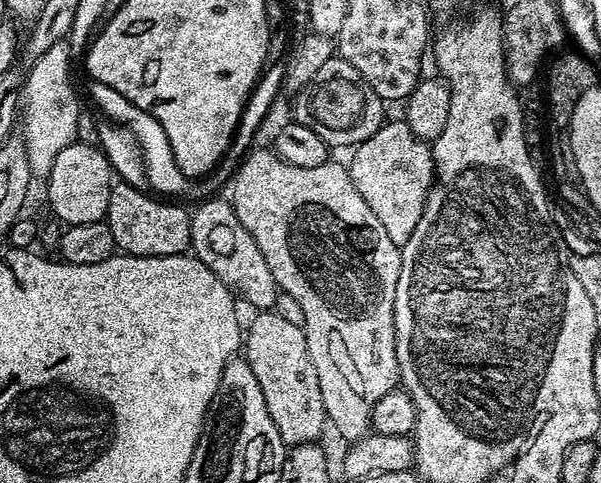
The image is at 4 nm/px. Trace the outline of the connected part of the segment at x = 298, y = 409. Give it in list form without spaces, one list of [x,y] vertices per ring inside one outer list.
[[[261,310],[254,316],[257,317],[247,324],[243,332],[243,358],[251,366],[251,374],[255,374],[255,379],[259,381],[259,390],[263,390],[263,402],[267,402],[267,410],[286,445],[296,446],[316,441],[317,435],[327,428],[327,417],[315,366],[309,357],[304,327],[294,326],[286,319],[279,318],[274,310]]]

